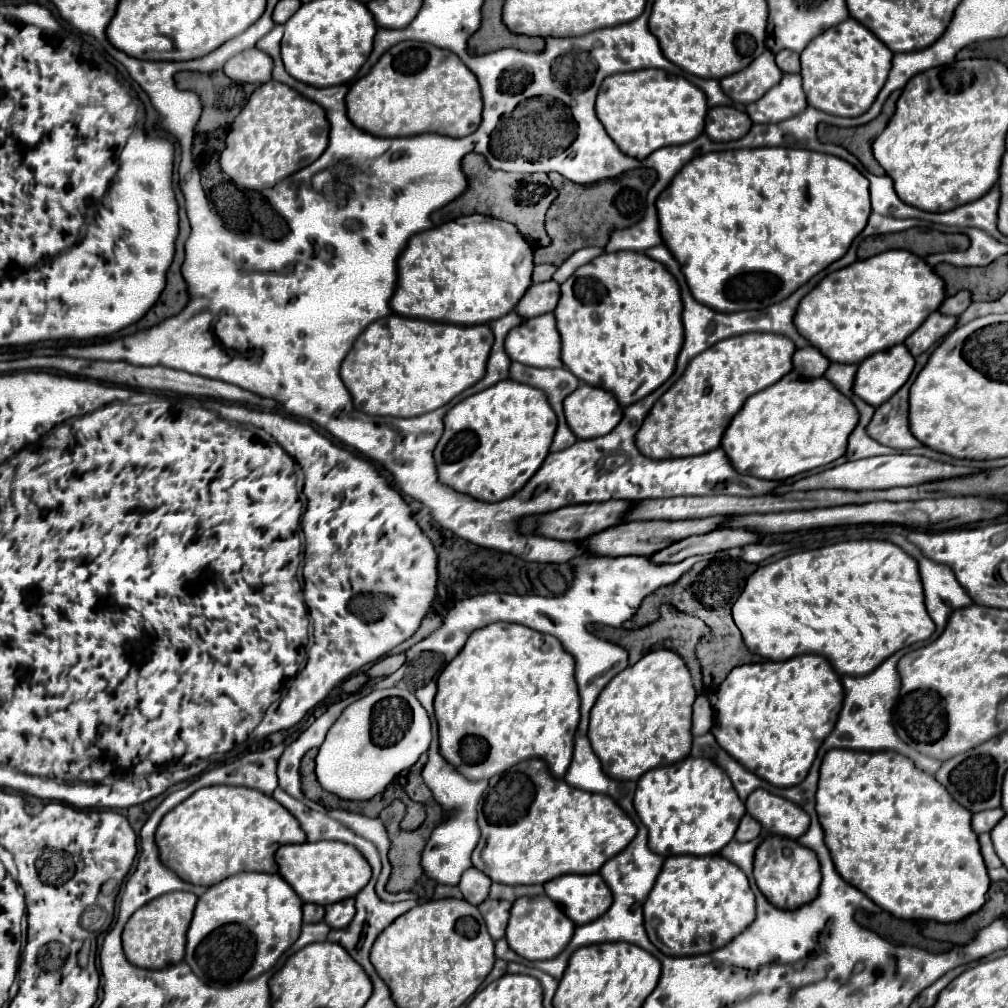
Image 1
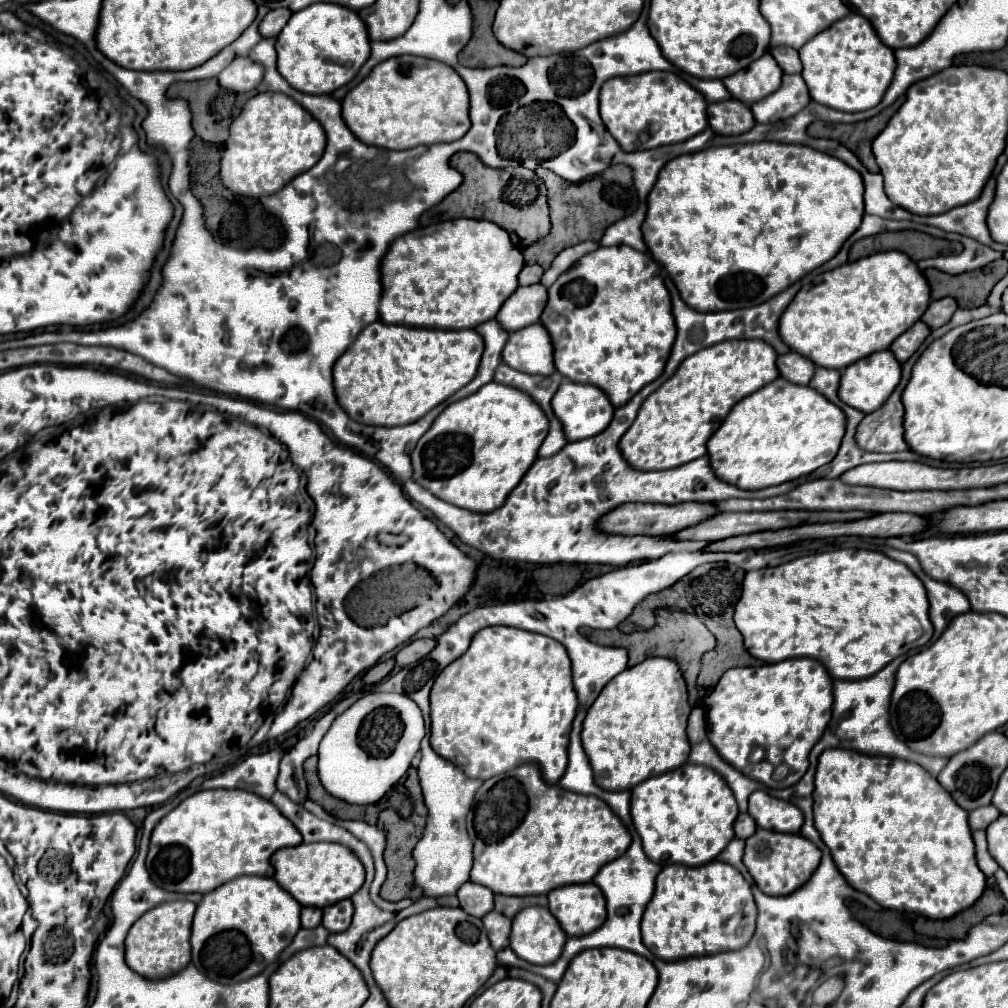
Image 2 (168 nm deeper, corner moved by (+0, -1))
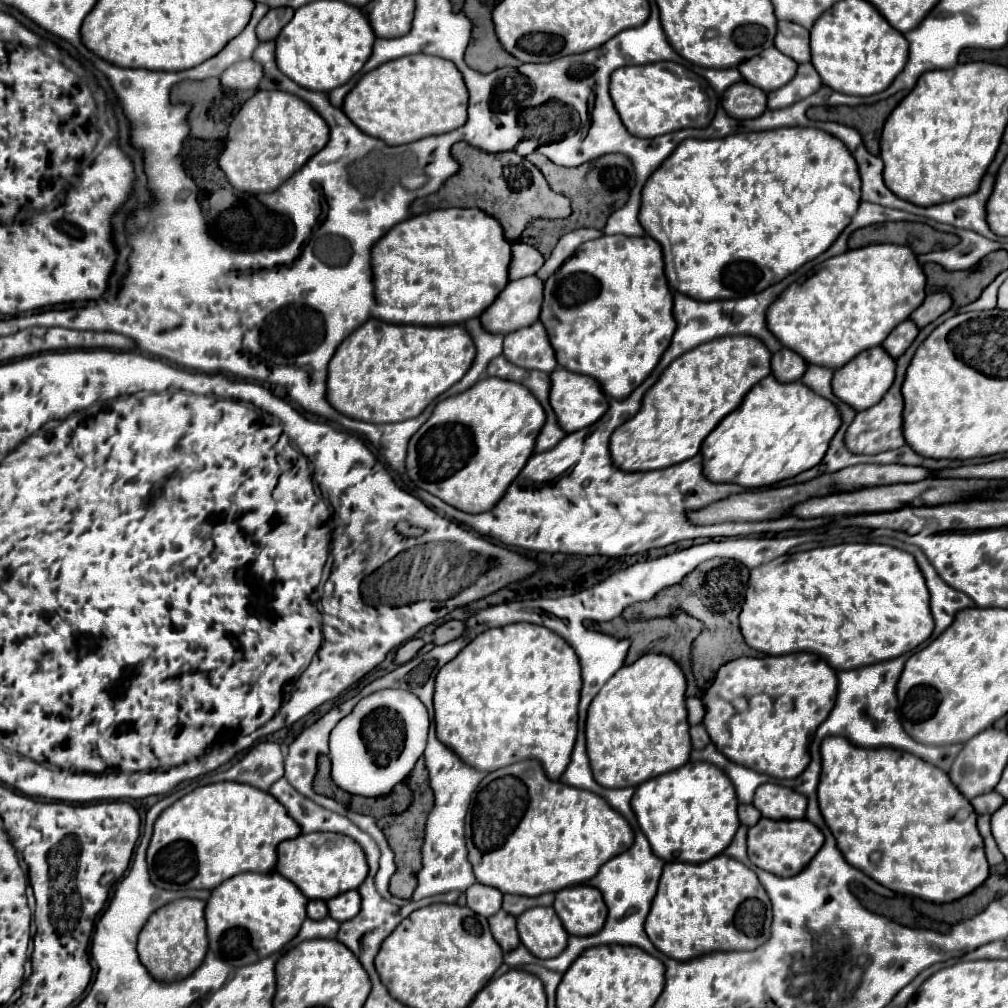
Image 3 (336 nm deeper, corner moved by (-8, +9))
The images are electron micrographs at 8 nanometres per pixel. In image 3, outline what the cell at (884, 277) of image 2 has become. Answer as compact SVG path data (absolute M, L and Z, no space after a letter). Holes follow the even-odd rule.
M870 244L826 260L824 270L808 278L806 284L788 286L768 306L766 324L782 346L792 348L792 352L800 354L808 364L818 364L836 370L842 368L848 360L852 360L862 350L880 346L882 340L892 332L892 328L896 328L922 304L926 296L924 286L926 286L926 276L916 260L916 254L908 246Z

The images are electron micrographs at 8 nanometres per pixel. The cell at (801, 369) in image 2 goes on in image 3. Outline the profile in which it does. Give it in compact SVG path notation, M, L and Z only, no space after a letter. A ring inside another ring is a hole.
M782 348L772 354L772 376L780 382L796 382L806 372L806 362L792 350Z

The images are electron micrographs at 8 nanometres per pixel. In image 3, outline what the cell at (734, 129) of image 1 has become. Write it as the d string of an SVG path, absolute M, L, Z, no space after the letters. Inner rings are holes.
M740 80L724 92L722 106L732 118L756 118L766 110L766 92Z

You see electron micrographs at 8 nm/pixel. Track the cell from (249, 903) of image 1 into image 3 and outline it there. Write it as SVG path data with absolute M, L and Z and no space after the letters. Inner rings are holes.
M244 872L212 890L206 904L206 926L210 950L232 966L254 964L274 952L280 952L306 920L308 900L278 872Z

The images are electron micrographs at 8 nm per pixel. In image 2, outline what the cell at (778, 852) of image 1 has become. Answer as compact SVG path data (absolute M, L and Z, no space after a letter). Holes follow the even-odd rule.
M756 830L754 836L746 840L744 866L752 874L756 886L770 896L788 896L802 888L820 864L820 850L800 834L780 834L770 830Z

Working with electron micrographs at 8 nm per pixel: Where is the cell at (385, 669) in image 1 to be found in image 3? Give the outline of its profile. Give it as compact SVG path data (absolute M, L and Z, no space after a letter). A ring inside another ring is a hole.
M450 620L450 622L436 628L434 644L444 644L444 642L450 642L450 640L456 640L456 638L460 638L464 634L464 630L466 630L466 622Z

